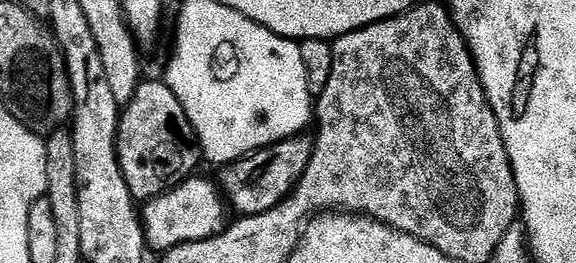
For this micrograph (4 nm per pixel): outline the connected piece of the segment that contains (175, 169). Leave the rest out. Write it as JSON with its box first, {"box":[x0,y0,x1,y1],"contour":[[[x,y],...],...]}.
{"box":[117,79,203,202],"contour":[[[142,79],[141,85],[135,90],[135,98],[131,98],[131,102],[124,105],[121,120],[117,123],[117,157],[129,192],[137,202],[154,200],[156,196],[169,192],[200,169],[197,167],[203,164],[201,141],[197,139],[195,130],[187,118],[187,110],[183,110],[183,102],[175,98],[164,79]]]}

